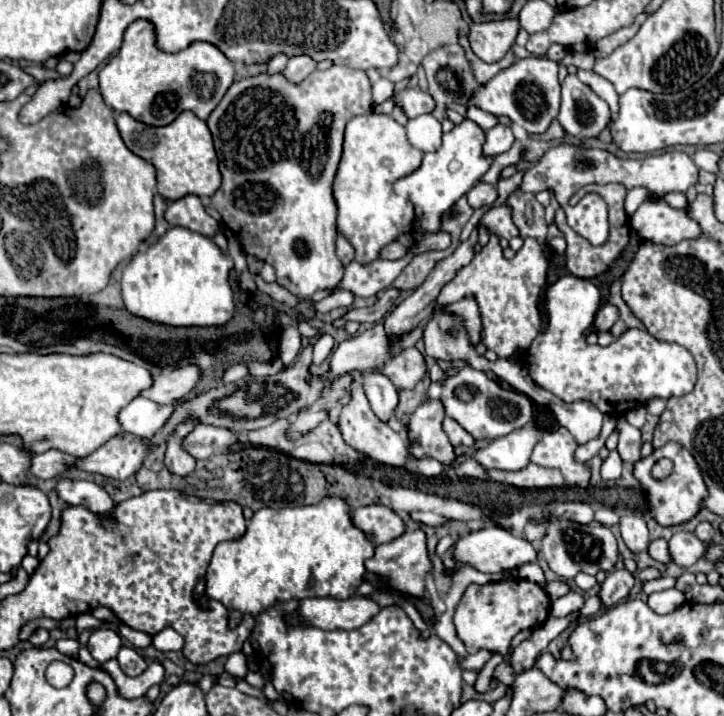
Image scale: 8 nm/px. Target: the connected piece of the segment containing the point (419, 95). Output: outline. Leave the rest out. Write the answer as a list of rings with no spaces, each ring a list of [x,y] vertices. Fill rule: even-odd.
[[[404,88],[404,90],[396,92],[392,96],[392,100],[408,118],[416,118],[420,114],[428,114],[434,110],[432,96],[418,88]]]

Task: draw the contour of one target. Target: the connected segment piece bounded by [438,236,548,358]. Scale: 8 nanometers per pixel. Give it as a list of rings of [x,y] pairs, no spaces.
[[[490,236],[488,246],[484,246],[474,260],[460,268],[456,278],[442,288],[438,304],[450,304],[474,296],[482,318],[482,344],[488,350],[494,350],[498,358],[512,358],[518,350],[528,350],[540,332],[540,296],[546,286],[546,276],[548,256],[542,244],[526,238],[522,250],[518,250],[512,260],[506,260],[498,236]]]

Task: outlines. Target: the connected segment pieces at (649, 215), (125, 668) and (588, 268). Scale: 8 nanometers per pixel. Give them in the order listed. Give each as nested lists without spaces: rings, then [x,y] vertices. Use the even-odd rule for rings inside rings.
[[[646,200],[636,210],[636,214],[630,218],[630,224],[644,240],[650,240],[650,242],[656,242],[656,244],[666,244],[666,246],[678,244],[678,242],[682,242],[686,238],[696,238],[702,232],[700,226],[694,220],[688,218],[686,210],[674,210],[664,200]]]
[[[120,648],[118,652],[118,662],[120,662],[120,668],[124,674],[128,676],[138,676],[146,670],[146,660],[134,650],[134,648]]]
[[[592,184],[592,186],[584,186],[584,188],[580,188],[580,190],[572,196],[570,204],[572,204],[572,206],[578,204],[578,202],[584,198],[584,194],[588,194],[588,192],[600,194],[600,196],[606,200],[606,206],[608,206],[610,234],[608,234],[608,240],[606,240],[604,244],[592,246],[586,238],[578,236],[578,234],[566,224],[566,214],[564,214],[564,210],[562,210],[562,208],[556,210],[556,226],[560,228],[560,232],[564,234],[564,238],[566,238],[566,242],[568,242],[568,248],[566,248],[566,266],[568,266],[568,270],[570,270],[574,276],[578,276],[578,278],[594,278],[594,276],[602,274],[602,272],[604,272],[604,270],[620,256],[620,252],[622,252],[624,246],[628,244],[628,234],[630,234],[630,228],[628,228],[628,216],[626,216],[626,212],[624,212],[626,188],[620,186],[620,184],[604,184],[604,186]]]

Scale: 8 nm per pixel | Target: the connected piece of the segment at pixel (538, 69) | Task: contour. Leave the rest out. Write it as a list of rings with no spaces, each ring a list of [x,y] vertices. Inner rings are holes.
[[[530,56],[524,60],[516,60],[510,68],[502,70],[496,78],[476,90],[476,96],[472,96],[468,104],[474,104],[494,116],[508,116],[512,122],[520,124],[530,134],[542,134],[558,116],[560,108],[558,64],[548,60],[546,56]]]

